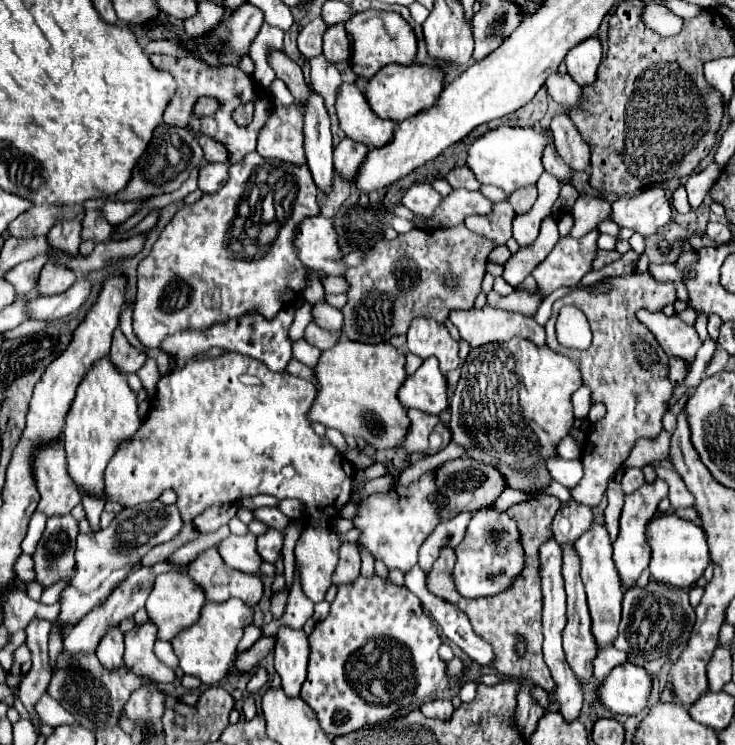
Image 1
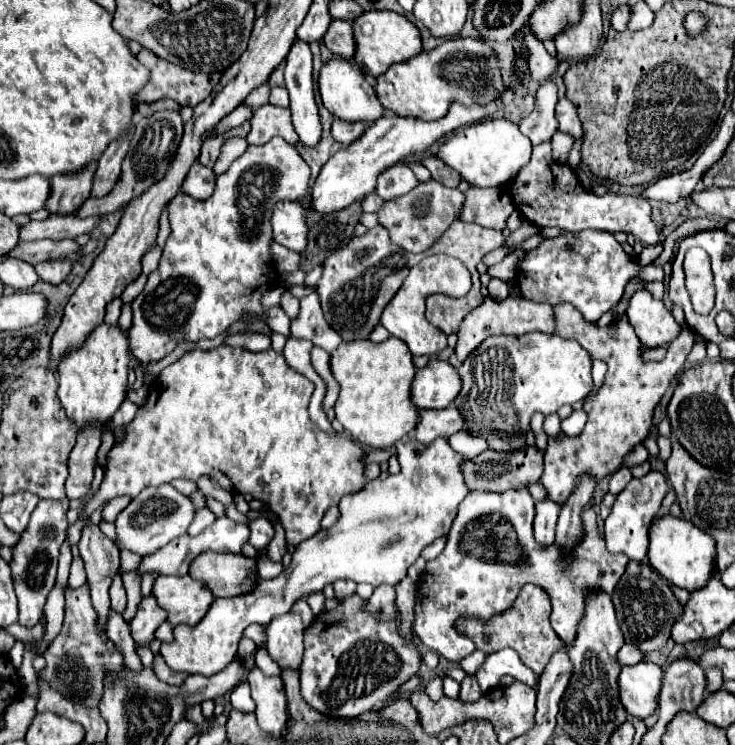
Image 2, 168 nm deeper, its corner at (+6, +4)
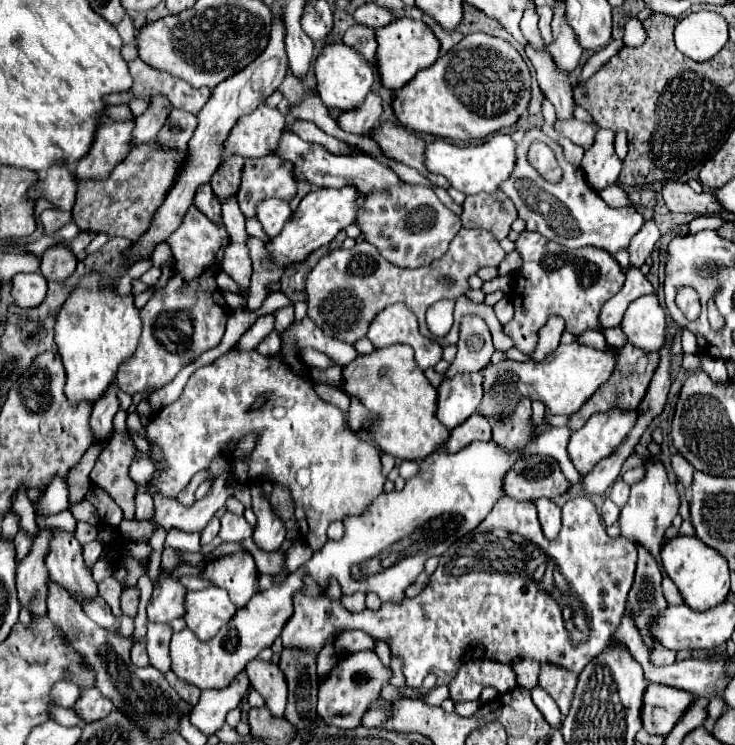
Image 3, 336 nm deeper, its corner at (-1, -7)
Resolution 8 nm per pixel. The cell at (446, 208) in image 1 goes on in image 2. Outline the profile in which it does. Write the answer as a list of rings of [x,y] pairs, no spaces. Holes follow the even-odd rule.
[[[430,180],[426,184],[418,184],[412,192],[408,192],[408,196],[386,202],[378,212],[378,220],[390,230],[392,242],[400,244],[408,252],[424,252],[424,248],[430,248],[436,238],[440,238],[440,234],[444,234],[444,230],[460,216],[464,200],[466,196],[458,188],[448,188]]]

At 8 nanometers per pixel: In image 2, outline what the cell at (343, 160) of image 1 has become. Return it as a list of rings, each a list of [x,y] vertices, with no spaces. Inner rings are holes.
[[[342,120],[332,122],[332,136],[336,142],[342,144],[342,148],[348,148],[354,140],[358,140],[364,132],[364,124],[344,124]]]

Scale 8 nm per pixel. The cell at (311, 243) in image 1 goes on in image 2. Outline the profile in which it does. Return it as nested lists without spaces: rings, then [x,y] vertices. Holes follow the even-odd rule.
[[[298,202],[276,204],[276,212],[272,214],[272,230],[274,242],[294,250],[296,254],[304,254],[308,248],[308,210]]]

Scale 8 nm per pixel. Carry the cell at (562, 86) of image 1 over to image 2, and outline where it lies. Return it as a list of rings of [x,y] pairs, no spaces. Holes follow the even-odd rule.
[[[528,34],[528,48],[532,52],[532,60],[530,60],[530,70],[532,70],[532,80],[538,80],[538,82],[544,82],[544,80],[550,80],[556,72],[558,72],[558,66],[560,62],[550,56],[544,48],[544,44],[540,44],[532,34]]]

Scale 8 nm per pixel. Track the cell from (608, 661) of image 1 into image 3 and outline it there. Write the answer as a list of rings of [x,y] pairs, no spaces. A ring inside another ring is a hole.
[[[655,647],[653,653],[651,653],[651,657],[653,657],[655,663],[659,663],[659,665],[669,665],[669,663],[675,661],[677,653],[675,653],[675,651],[669,651],[669,649],[663,649],[663,647]]]

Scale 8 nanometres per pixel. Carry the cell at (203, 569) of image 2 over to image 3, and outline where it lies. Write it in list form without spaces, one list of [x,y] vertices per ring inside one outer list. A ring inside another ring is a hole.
[[[247,551],[229,553],[207,563],[201,577],[213,581],[221,589],[227,589],[237,609],[245,607],[247,601],[257,593],[259,573],[251,553]]]

